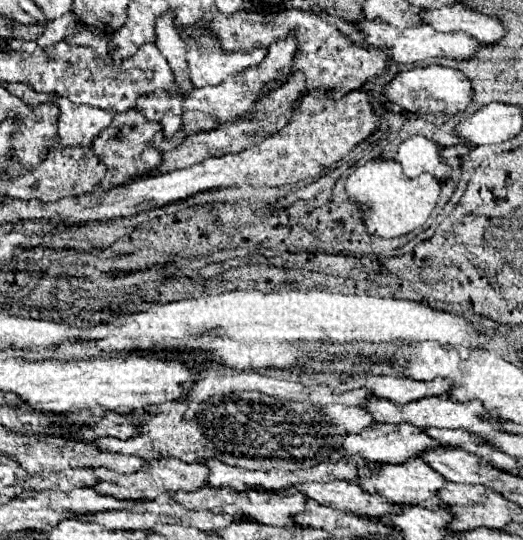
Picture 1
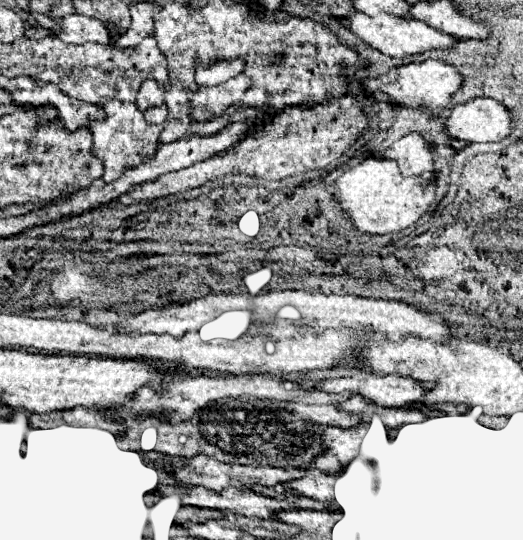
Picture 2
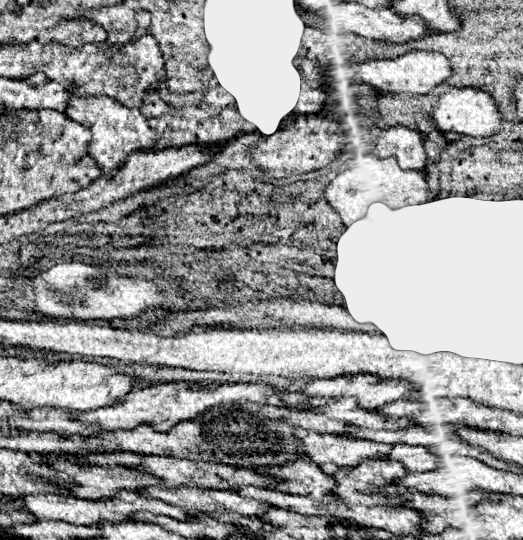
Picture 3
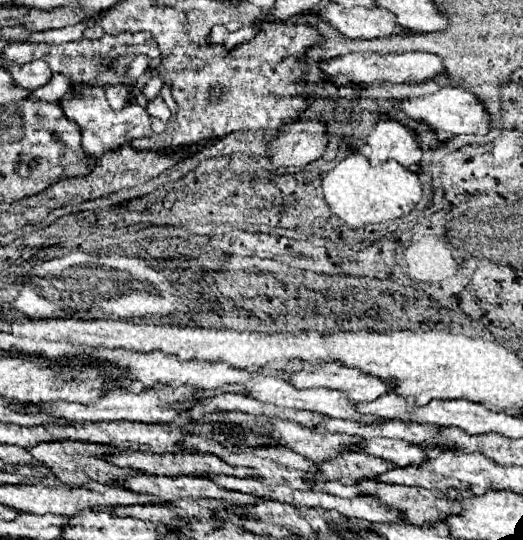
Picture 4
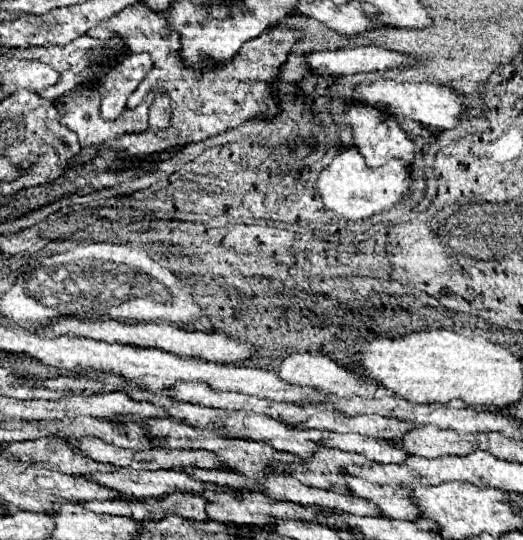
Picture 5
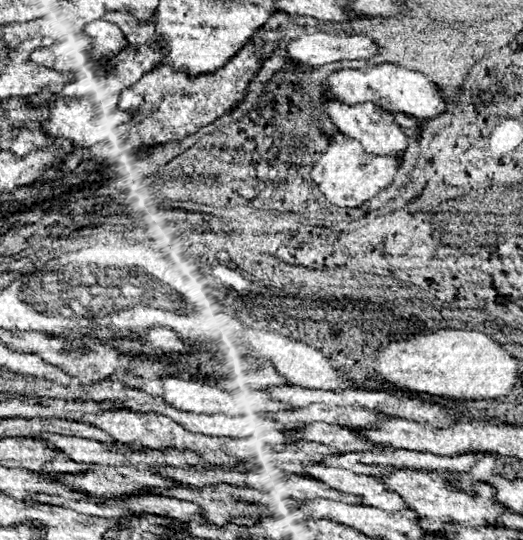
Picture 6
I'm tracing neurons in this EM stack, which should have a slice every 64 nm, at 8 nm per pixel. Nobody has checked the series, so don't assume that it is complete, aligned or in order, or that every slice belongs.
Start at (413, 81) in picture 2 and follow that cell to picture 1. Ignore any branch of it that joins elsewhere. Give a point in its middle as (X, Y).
(436, 90)

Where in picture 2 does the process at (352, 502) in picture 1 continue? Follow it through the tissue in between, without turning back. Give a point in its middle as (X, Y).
(318, 486)

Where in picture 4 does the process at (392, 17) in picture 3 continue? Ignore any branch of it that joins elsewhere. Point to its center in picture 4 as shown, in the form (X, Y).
(356, 22)

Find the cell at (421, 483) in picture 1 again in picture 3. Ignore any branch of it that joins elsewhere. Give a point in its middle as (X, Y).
(354, 485)

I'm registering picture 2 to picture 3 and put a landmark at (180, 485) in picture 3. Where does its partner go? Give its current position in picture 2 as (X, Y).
(179, 481)

